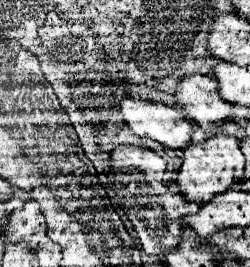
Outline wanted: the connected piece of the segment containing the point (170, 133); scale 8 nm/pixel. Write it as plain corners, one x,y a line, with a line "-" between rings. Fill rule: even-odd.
124,98
122,114
136,136
152,138
166,148
180,150
192,140
194,124
188,120
188,116
184,116
182,108

